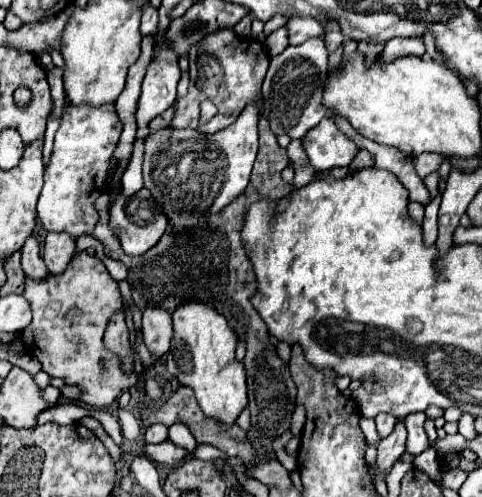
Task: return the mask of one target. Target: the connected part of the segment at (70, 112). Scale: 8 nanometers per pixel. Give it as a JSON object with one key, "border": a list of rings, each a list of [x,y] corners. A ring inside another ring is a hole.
{"border":[[[87,104],[79,106],[69,106],[61,114],[61,126],[55,134],[55,144],[53,144],[53,154],[51,160],[45,168],[45,186],[41,190],[39,202],[37,202],[37,216],[39,222],[43,224],[45,230],[49,232],[67,232],[73,238],[79,238],[83,234],[93,236],[95,222],[99,220],[99,212],[95,208],[95,200],[109,190],[109,162],[113,158],[115,146],[119,144],[119,136],[123,132],[121,120],[117,118],[115,106],[113,104],[103,104],[97,108],[91,108]]]}

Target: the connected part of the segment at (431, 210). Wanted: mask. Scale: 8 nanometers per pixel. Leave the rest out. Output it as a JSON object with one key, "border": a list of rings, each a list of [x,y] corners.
{"border":[[[437,194],[437,198],[425,208],[425,218],[423,218],[423,236],[425,236],[425,244],[431,246],[437,240],[437,210],[439,210],[439,202],[441,202],[441,194]]]}

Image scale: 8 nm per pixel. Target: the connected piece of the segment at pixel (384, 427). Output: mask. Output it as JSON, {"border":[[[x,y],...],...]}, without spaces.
{"border":[[[379,414],[379,416],[375,416],[375,422],[377,422],[377,432],[379,432],[379,436],[381,436],[381,438],[387,438],[387,436],[393,432],[393,428],[395,428],[397,418],[391,416],[391,414]]]}

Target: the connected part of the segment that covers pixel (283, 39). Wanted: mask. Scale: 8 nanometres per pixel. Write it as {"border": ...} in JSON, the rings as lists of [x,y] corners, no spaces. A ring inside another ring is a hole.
{"border":[[[281,26],[277,28],[275,32],[271,32],[265,40],[265,48],[269,52],[269,56],[275,56],[275,54],[281,54],[285,48],[289,46],[289,38],[287,38],[287,26]]]}

